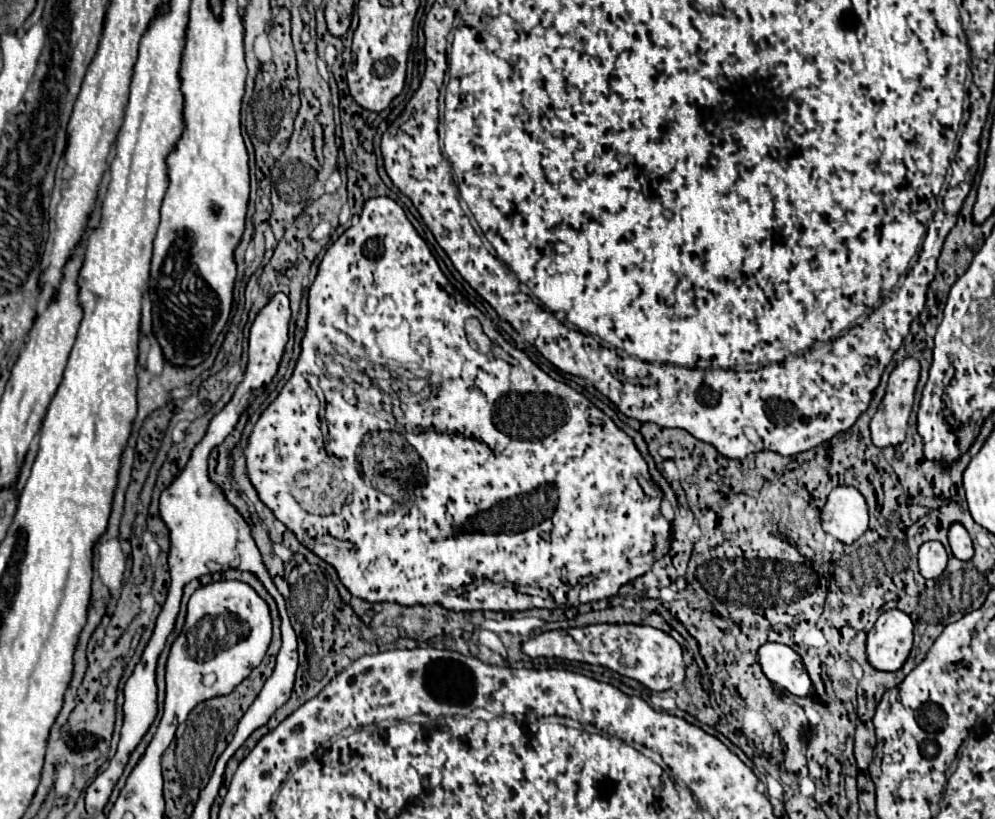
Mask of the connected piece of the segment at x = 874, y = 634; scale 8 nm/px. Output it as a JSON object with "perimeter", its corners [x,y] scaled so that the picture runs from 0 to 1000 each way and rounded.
{"perimeter":[[[893,745],[883,752],[871,774],[871,806],[883,821],[902,821],[908,816],[916,789],[916,755],[906,745]]]}

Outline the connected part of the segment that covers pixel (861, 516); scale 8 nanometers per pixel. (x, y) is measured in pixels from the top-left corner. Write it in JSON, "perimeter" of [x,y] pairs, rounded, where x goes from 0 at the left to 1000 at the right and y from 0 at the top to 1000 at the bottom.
{"perimeter":[[[857,593],[837,596],[829,620],[825,623],[825,642],[847,664],[857,664],[863,659],[873,642],[867,603]]]}

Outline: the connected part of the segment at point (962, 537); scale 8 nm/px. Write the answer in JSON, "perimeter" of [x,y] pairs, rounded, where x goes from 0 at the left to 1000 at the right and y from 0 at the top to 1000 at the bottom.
{"perimeter":[[[958,640],[954,647],[954,667],[960,681],[972,686],[978,681],[978,662],[966,640]]]}

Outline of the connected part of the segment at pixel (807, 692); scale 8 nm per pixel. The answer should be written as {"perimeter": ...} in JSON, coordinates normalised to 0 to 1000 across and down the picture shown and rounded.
{"perimeter":[[[771,784],[761,794],[761,806],[767,823],[783,840],[799,850],[815,850],[817,838],[807,813],[805,801],[789,786]]]}

